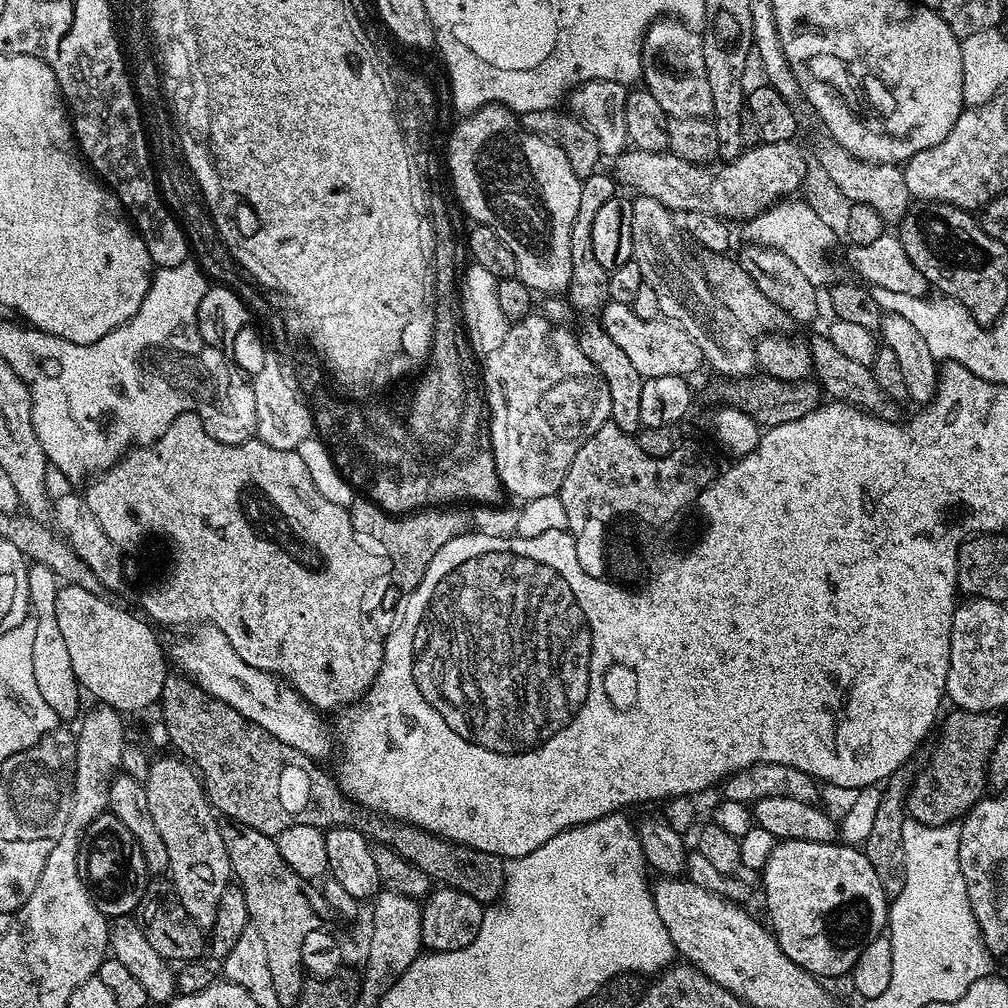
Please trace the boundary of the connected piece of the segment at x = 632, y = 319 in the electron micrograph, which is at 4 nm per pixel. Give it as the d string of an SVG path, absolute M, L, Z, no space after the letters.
M605 303L602 309L604 321L602 327L608 337L618 342L618 348L630 362L634 362L634 370L646 378L662 378L662 374L691 377L691 372L702 364L702 349L695 335L684 329L683 323L657 318L647 320L638 318L630 304Z

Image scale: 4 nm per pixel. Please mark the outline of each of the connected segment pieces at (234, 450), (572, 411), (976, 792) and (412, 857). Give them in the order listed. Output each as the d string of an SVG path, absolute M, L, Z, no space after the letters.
M189 410L182 413L152 444L133 448L127 453L126 458L120 459L114 467L99 473L87 488L88 492L83 493L84 501L90 506L94 518L98 518L98 526L106 530L106 538L110 538L110 542L116 544L124 540L124 536L144 536L144 532L164 532L164 536L172 536L172 544L176 544L176 576L172 576L172 584L164 588L164 596L159 596L157 600L143 601L145 610L149 612L147 615L157 625L200 620L196 622L203 622L222 630L222 634L226 634L226 642L234 646L234 650L240 653L247 664L255 664L256 667L265 670L275 669L274 666L277 664L284 671L283 679L316 710L343 709L359 701L368 691L384 657L384 649L379 647L376 641L364 638L358 624L358 605L364 580L368 580L368 572L360 572L360 556L356 556L354 530L348 517L348 508L336 506L329 499L325 499L324 495L319 494L309 471L305 469L304 463L295 451L274 450L274 446L266 446L259 438L247 440L244 444L226 446L210 438L210 434L204 428L204 421L195 411Z
M527 316L509 327L506 342L502 342L498 350L483 357L482 379L499 483L520 502L557 495L566 470L570 470L570 462L574 462L574 454L610 420L610 390L594 362L590 362L583 343L544 316Z
M952 710L939 725L940 737L932 757L917 771L907 793L906 812L911 819L928 826L953 824L968 815L985 795L988 759L1000 737L1002 721L991 712Z
M376 818L369 828L367 835L376 844L387 844L393 848L406 862L421 868L433 881L441 885L464 891L472 898L480 901L499 901L504 890L505 861L494 854L467 848L464 844L454 844L443 840L429 832L423 832L415 824L393 822L388 818Z

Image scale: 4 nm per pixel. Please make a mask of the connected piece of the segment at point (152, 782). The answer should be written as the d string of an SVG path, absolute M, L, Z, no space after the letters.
M164 756L161 760L153 759L142 783L146 798L150 802L150 815L154 817L154 826L158 826L158 834L162 834L162 842L166 842L166 851L170 854L170 877L172 876L172 884L176 887L174 895L182 902L186 914L194 918L197 926L201 930L208 930L216 921L218 906L222 902L222 890L226 890L226 886L233 879L232 867L226 854L226 842L222 842L220 820L208 802L199 775L191 763L172 756Z

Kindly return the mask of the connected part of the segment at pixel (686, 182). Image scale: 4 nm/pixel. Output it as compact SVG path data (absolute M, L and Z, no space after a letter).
M640 148L623 151L615 157L614 175L621 185L633 188L633 193L652 196L673 210L692 210L697 207L696 196L707 197L710 192L710 176L701 165L667 152L644 152Z

